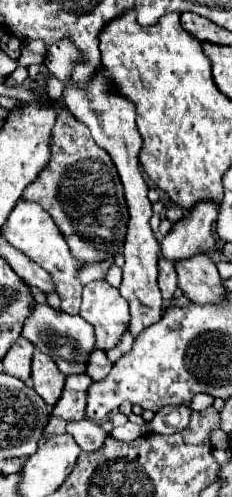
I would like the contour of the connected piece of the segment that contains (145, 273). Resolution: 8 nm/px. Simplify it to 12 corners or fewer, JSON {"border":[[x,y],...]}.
{"border":[[103,69],[63,101],[111,155],[129,207],[127,331],[161,319],[159,243],[141,175],[135,105]]}

